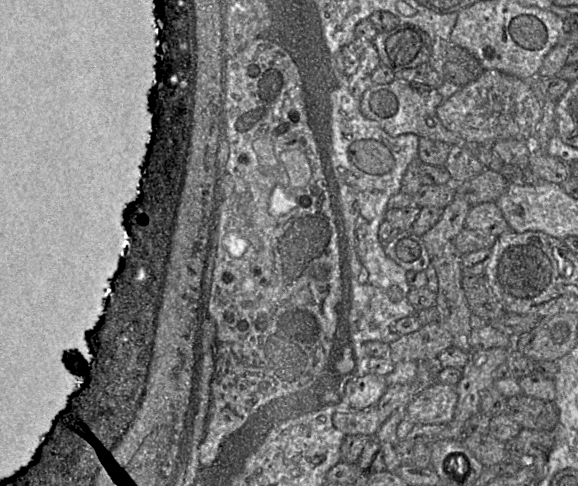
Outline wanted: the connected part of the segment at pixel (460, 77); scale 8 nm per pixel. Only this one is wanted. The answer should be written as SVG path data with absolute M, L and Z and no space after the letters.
M433 40L428 64L444 81L460 87L477 80L485 71L473 54L448 40Z

